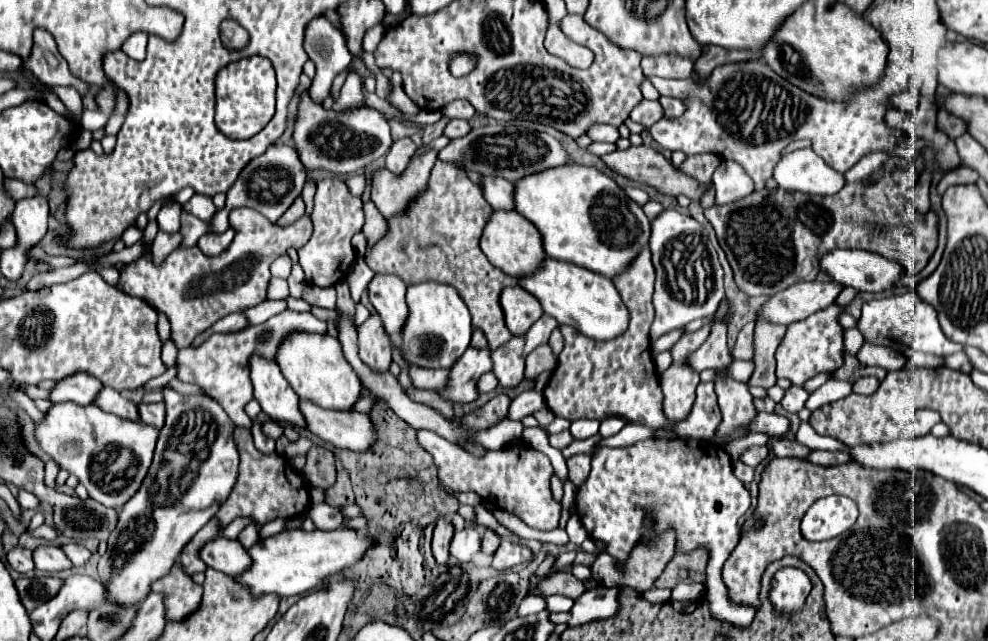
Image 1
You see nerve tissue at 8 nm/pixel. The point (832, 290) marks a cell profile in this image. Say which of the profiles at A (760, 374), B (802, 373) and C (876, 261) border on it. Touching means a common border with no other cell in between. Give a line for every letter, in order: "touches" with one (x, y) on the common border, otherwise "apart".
A: touches (771, 323)
B: touches (811, 314)
C: touches (838, 283)

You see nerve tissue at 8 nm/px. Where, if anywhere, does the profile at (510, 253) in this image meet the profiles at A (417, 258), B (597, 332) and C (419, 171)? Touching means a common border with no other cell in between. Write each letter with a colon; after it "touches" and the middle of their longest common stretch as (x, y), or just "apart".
A: touches (486, 254)
B: touches (535, 272)
C: apart

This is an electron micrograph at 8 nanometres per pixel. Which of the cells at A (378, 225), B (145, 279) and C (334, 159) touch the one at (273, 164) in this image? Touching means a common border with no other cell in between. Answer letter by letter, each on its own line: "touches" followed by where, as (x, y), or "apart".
A: apart
B: touches (254, 210)
C: touches (301, 160)

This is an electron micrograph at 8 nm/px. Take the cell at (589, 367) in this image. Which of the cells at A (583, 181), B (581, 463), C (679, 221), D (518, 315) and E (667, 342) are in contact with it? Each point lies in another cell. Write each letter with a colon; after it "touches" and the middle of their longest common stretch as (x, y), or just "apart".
A: touches (631, 264)
B: apart
C: touches (653, 292)
D: apart
E: touches (650, 349)

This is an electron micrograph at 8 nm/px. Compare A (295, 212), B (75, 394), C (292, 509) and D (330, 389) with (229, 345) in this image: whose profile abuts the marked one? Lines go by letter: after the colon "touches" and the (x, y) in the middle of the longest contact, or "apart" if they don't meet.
A: apart
B: apart
C: touches (243, 428)
D: touches (297, 332)

